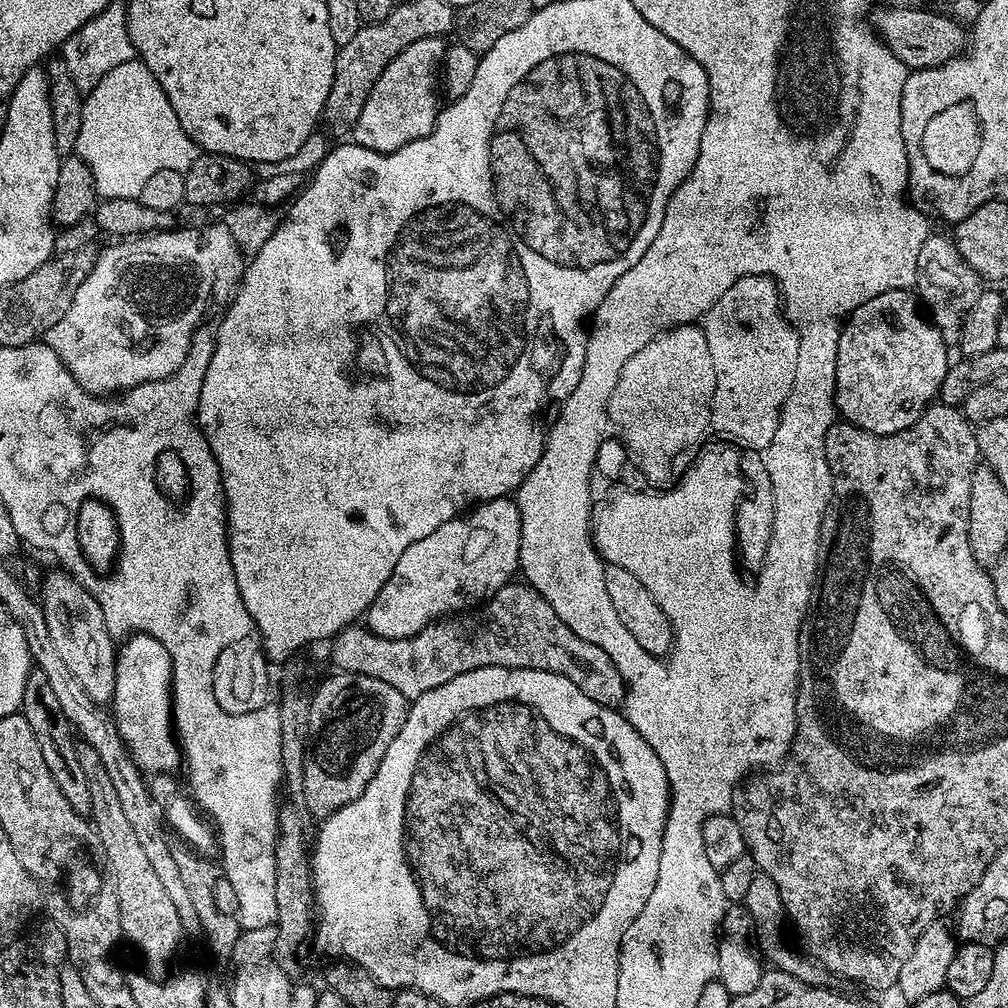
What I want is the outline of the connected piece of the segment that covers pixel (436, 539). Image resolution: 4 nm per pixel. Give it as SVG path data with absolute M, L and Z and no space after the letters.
M501 498L481 502L471 510L455 516L450 522L438 526L434 534L426 534L422 542L406 549L406 554L398 558L394 574L378 590L374 602L366 613L366 626L382 638L410 638L431 624L449 614L459 613L467 604L479 605L496 595L499 588L517 575L520 566L520 539L522 538L522 518L515 499Z

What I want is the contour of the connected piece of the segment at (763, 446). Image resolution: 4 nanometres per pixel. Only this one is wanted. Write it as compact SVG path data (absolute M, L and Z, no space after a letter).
M744 280L744 284L736 284L736 288L732 288L732 292L728 292L720 304L716 304L716 312L708 316L708 340L712 340L712 356L716 356L716 372L720 372L720 400L716 400L716 416L720 416L720 420L716 420L716 428L724 428L724 438L735 442L741 449L753 448L763 453L773 441L773 433L778 432L776 408L780 408L780 400L784 400L788 384L796 381L792 377L792 368L796 368L796 336L792 336L792 332L788 332L788 324L780 320L780 308L776 308L776 292L772 292L772 284L768 284L768 280Z

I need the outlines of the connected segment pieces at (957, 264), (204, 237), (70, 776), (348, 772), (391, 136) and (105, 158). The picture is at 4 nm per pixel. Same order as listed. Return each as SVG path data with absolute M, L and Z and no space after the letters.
M929 234L926 242L922 242L922 250L918 250L914 292L921 305L926 309L932 325L942 334L945 344L949 346L959 345L960 335L962 334L962 322L966 322L966 314L969 312L970 306L974 306L974 302L978 302L981 291L982 277L964 261L962 254L958 254L955 239L948 237L947 240L944 236Z
M222 222L204 224L201 228L178 228L166 232L155 231L151 234L112 242L105 252L101 251L97 255L94 270L90 270L86 282L82 282L82 286L78 286L78 294L74 294L74 302L70 302L70 310L66 310L66 314L62 314L62 318L58 318L56 325L46 333L46 343L54 350L54 354L58 354L58 358L68 367L70 374L87 392L123 394L129 388L139 384L154 382L158 378L166 378L170 374L174 374L174 370L178 370L178 366L182 366L182 362L190 350L190 342L196 329L205 323L204 315L208 312L208 304L227 305L230 297L235 293L240 277L244 274L246 257L240 252L238 242L234 242L234 234L230 234L230 230L226 230L226 226Z
M35 667L26 678L26 694L20 703L20 712L26 718L30 730L34 730L34 738L42 750L42 758L45 760L54 782L58 782L58 790L62 790L66 802L70 802L70 806L74 806L74 810L79 816L91 817L90 789L86 782L86 773L82 771L82 766L78 762L77 741L72 740L72 736L74 737L72 723L68 721L66 714L62 714L62 706L58 706L58 697L54 695L46 674L42 674L42 670Z
M340 672L335 675L326 677L317 688L315 685L314 691L311 693L312 705L310 706L310 722L308 723L308 753L304 763L303 807L308 808L309 814L317 816L317 821L320 822L327 820L329 816L333 816L338 810L342 810L342 806L350 806L364 793L366 786L370 786L370 778L374 778L382 758L386 758L386 750L390 750L390 742L394 742L394 738L398 738L398 730L402 730L410 707L410 701L402 694L398 694L398 690L394 690L394 686L386 686L386 682L378 682L378 678L366 678L362 674L354 674L353 672Z
M441 37L422 38L422 42L406 46L406 50L402 50L386 70L382 70L350 133L355 143L375 152L397 152L402 146L432 133L441 109L441 105L436 104L436 88L438 92L438 73L442 68L445 47Z
M139 58L114 66L84 96L82 131L78 133L75 155L81 156L92 171L97 197L135 200L158 170L185 172L201 154L186 130L182 130L166 90L158 86L158 78Z

